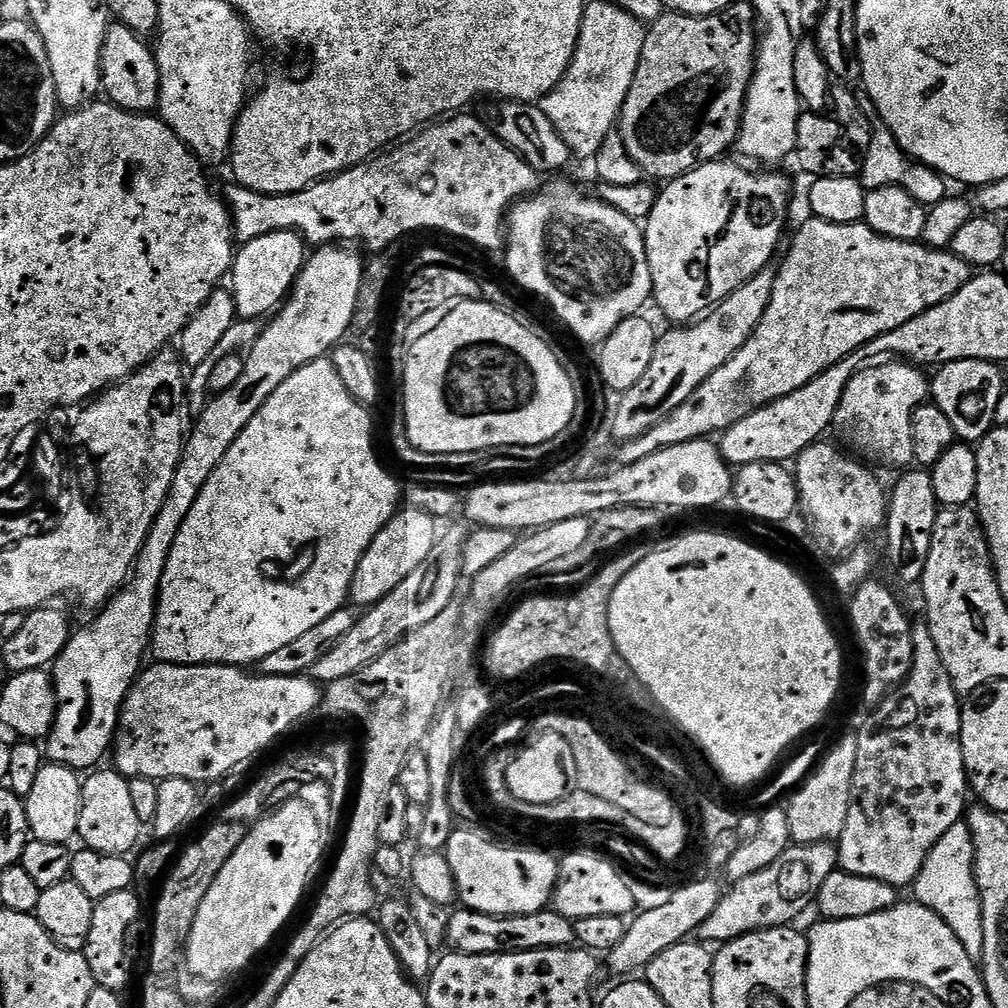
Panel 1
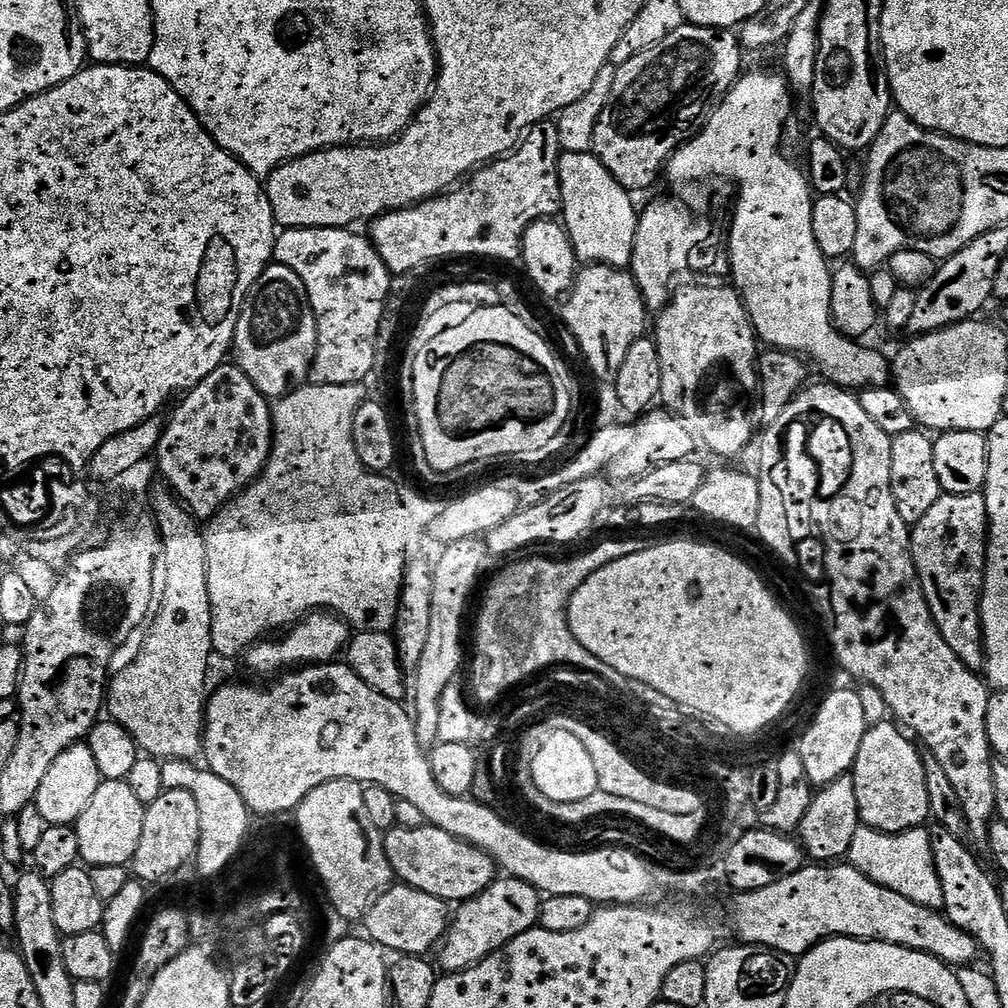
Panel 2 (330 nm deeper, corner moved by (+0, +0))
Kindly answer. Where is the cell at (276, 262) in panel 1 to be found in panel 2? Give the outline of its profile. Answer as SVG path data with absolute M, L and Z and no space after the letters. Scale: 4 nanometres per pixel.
M269 264L248 291L240 311L234 341L235 363L264 396L279 398L309 383L317 346L316 315L302 278L290 266Z

